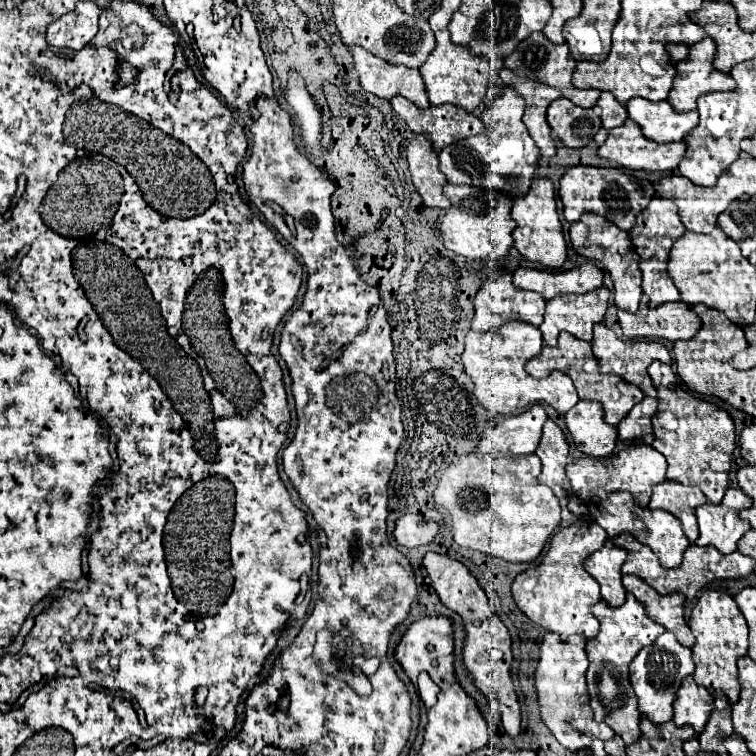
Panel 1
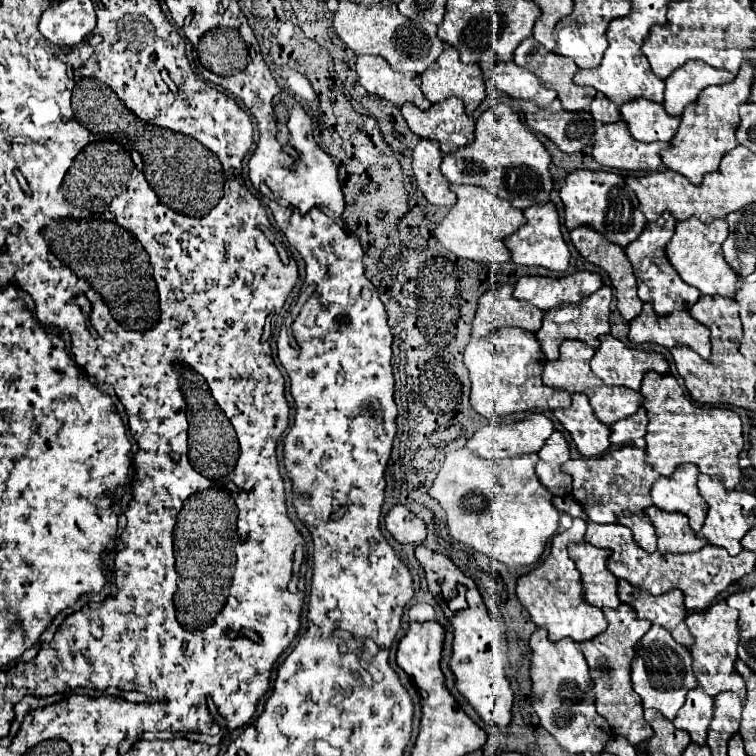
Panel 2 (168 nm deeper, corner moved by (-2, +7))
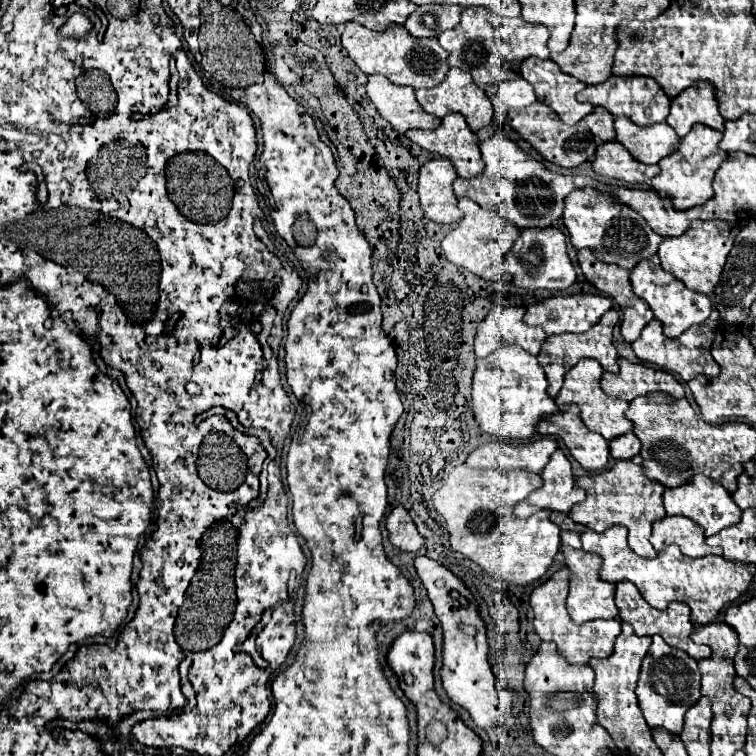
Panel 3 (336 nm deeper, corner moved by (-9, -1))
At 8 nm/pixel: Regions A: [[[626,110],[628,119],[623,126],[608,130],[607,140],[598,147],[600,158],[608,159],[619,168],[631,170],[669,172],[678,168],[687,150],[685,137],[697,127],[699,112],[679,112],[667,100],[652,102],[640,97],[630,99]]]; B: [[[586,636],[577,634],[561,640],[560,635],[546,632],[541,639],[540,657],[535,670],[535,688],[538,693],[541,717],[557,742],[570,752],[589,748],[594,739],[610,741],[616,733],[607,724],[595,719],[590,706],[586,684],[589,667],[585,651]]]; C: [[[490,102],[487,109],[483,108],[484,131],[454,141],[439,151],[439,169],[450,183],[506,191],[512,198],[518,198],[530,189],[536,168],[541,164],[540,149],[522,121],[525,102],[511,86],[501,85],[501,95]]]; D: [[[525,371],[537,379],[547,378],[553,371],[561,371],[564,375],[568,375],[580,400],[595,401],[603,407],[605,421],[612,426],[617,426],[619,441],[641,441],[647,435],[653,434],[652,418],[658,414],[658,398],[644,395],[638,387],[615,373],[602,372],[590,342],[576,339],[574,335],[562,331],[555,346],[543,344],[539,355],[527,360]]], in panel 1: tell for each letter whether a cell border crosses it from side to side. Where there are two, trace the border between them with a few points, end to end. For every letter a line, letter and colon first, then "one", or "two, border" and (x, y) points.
A: two, border (628, 118), (635, 122), (648, 138), (656, 142), (684, 140)
B: one
C: one
D: two, border (644, 395), (629, 410), (617, 425)

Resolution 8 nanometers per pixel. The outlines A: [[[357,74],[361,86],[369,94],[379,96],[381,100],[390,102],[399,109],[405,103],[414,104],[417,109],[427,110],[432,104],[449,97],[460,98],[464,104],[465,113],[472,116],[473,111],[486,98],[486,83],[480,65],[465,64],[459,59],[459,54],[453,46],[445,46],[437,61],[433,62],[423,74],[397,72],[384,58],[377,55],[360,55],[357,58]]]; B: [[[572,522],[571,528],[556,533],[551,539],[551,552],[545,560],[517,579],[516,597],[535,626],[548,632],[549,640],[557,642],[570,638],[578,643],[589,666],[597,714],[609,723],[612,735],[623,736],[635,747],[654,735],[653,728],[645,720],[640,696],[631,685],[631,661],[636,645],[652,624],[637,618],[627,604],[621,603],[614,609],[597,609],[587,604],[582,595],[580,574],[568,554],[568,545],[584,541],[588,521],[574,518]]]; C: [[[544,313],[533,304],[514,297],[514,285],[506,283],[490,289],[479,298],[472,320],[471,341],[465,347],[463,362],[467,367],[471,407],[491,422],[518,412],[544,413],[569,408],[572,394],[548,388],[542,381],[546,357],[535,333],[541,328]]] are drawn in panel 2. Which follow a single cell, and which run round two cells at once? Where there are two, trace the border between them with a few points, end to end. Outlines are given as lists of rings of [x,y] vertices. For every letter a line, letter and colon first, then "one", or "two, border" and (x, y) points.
A: two, border (420, 75), (420, 91), (432, 103)
B: two, border (602, 609), (602, 614), (607, 622), (605, 629), (595, 637), (578, 643)
C: two, border (534, 333), (516, 326), (505, 326), (498, 328), (490, 335), (471, 337)

